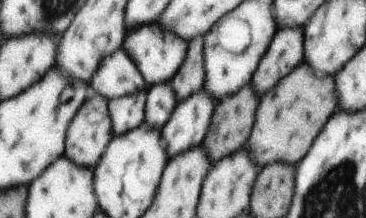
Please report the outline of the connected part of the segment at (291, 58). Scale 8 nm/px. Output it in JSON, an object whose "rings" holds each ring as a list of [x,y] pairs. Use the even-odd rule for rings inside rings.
{"rings":[[[303,27],[276,30],[268,51],[252,75],[251,89],[257,97],[267,94],[277,81],[282,81],[304,59]],[[301,31],[301,33],[299,33]]]}

